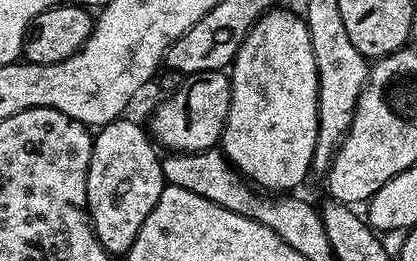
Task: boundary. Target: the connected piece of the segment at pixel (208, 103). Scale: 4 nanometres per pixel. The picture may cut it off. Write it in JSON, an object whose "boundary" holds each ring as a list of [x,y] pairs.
{"boundary":[[[213,72],[193,77],[180,86],[160,106],[152,118],[150,134],[165,151],[193,154],[199,150],[211,150],[221,141],[224,125],[230,112],[232,84],[229,75]]]}

